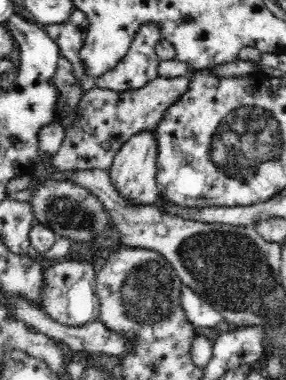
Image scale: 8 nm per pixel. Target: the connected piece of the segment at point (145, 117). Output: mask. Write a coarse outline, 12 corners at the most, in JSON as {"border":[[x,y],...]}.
{"border":[[195,70],[139,87],[92,87],[49,172],[110,171],[154,130]]}

